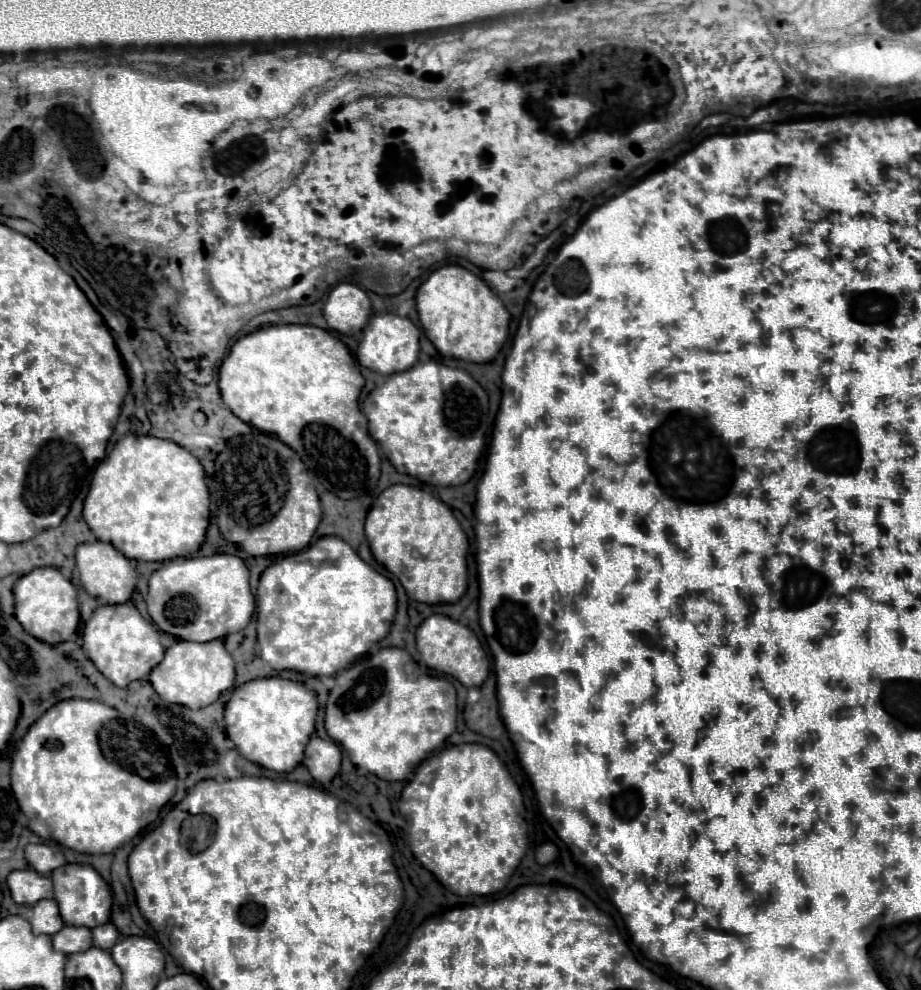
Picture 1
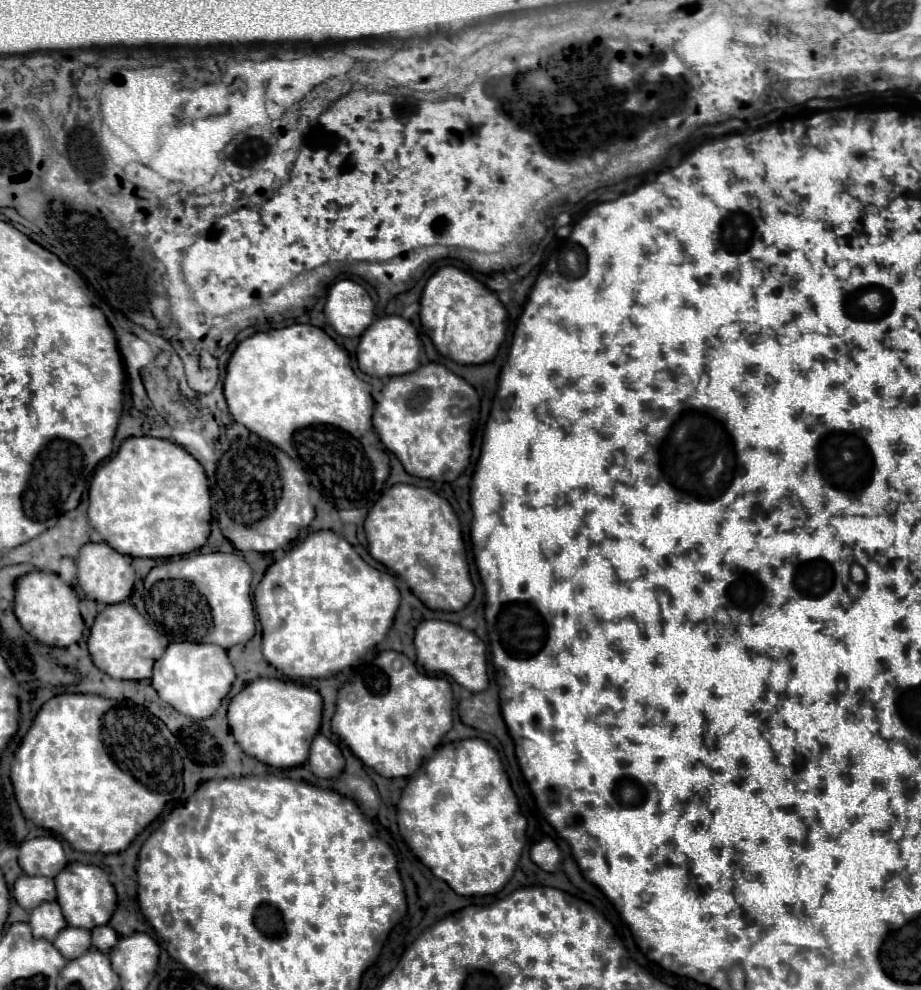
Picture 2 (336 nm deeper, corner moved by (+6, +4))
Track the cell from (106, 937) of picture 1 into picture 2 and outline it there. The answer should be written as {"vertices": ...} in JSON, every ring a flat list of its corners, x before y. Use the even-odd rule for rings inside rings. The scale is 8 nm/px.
{"vertices":[[108,924,92,930,92,946,98,948,100,952,104,952,104,954,108,954,112,950,116,940,118,940,118,934]]}

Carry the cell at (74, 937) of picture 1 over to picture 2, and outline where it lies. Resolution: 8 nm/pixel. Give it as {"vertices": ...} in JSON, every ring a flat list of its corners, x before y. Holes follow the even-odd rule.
{"vertices":[[66,926,60,930,60,934,54,940,54,946,60,950,60,954,66,960,74,960,76,956,82,956,90,948,90,932,84,928,72,928]]}

